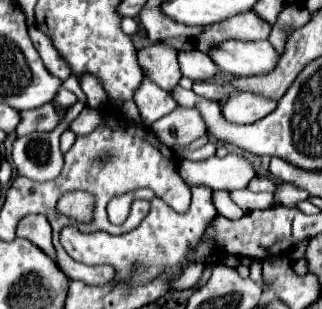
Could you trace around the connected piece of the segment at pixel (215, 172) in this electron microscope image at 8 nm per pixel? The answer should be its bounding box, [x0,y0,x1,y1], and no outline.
[178,155,256,191]

